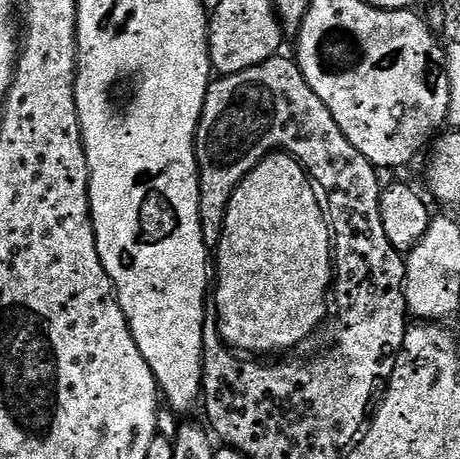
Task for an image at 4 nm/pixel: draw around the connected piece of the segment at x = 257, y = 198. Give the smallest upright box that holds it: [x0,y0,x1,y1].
[212,152,334,356]

